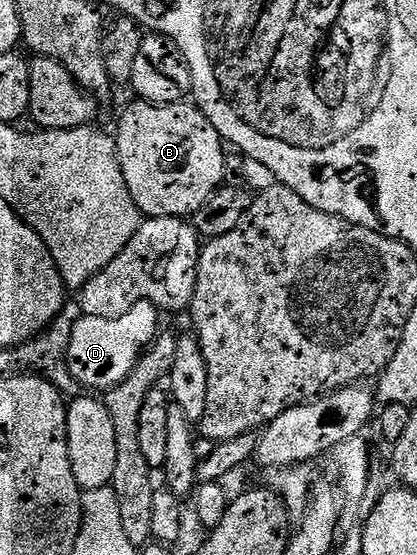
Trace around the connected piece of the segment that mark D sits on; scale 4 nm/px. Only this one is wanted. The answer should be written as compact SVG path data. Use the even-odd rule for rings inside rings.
M148 301L135 304L119 318L80 317L71 327L68 338L66 373L69 372L73 381L100 392L116 386L128 378L140 356L158 337L159 317L158 307Z

